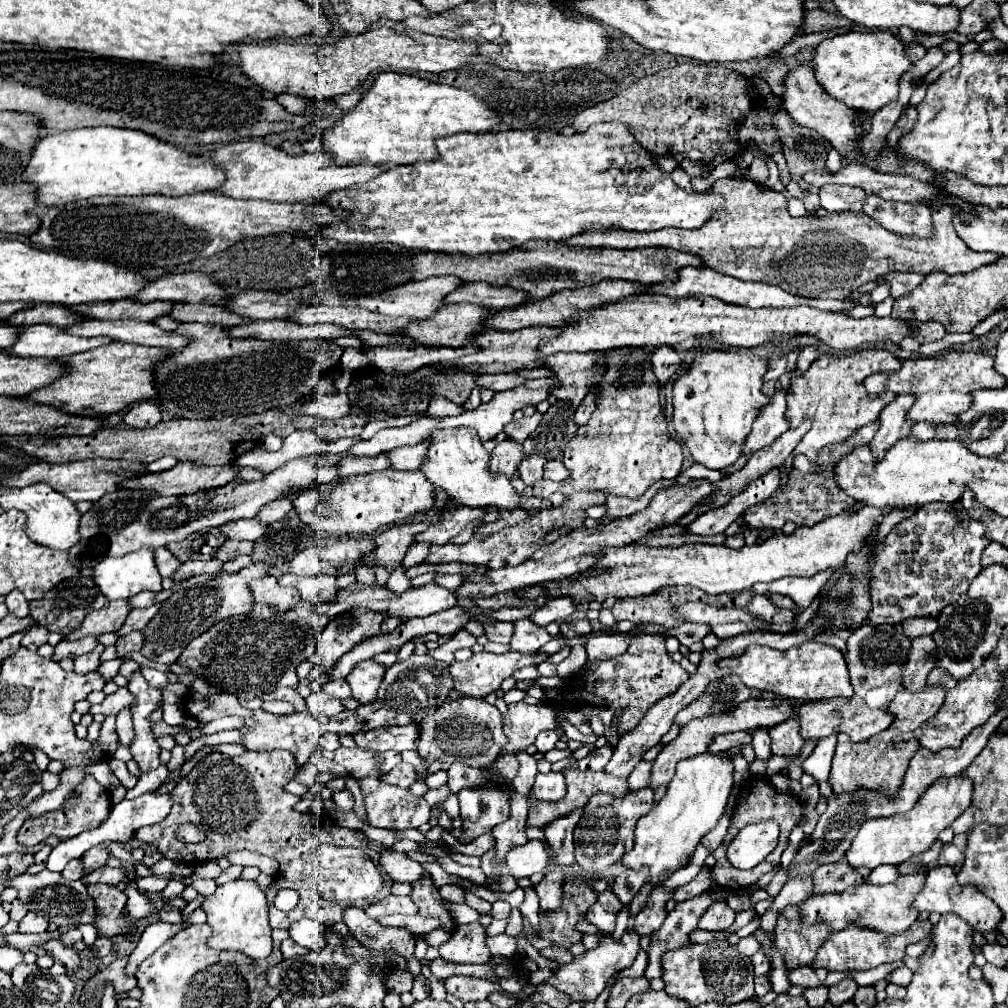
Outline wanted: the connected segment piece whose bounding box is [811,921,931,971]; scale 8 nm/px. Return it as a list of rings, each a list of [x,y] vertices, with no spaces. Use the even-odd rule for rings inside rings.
[[[915,921],[907,931],[895,935],[895,937],[883,937],[881,933],[871,933],[871,929],[857,929],[851,925],[851,929],[845,929],[843,933],[831,933],[829,939],[821,945],[821,949],[815,955],[813,969],[825,969],[825,971],[865,971],[875,969],[885,963],[895,963],[905,957],[905,947],[909,943],[917,943],[923,937],[931,933],[929,921]]]

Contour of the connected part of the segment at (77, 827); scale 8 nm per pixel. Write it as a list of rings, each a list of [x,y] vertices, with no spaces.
[[[87,775],[85,781],[71,791],[69,799],[63,803],[61,809],[57,809],[53,813],[39,815],[39,817],[29,817],[23,823],[23,827],[19,829],[17,841],[21,845],[37,845],[43,839],[47,839],[49,835],[55,835],[57,839],[71,839],[83,831],[89,831],[91,825],[101,825],[105,821],[105,816],[109,816],[111,806],[109,791],[105,787],[101,787],[91,775]]]

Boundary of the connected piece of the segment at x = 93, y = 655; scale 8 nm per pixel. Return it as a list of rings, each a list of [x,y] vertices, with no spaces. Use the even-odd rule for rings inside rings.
[[[97,645],[91,653],[81,655],[81,657],[75,657],[75,673],[85,675],[85,673],[95,671],[99,667],[99,657],[101,657],[103,649],[105,649],[105,645]]]

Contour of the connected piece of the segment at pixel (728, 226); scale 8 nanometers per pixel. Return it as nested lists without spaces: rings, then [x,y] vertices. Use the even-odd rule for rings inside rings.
[[[743,177],[719,179],[713,183],[713,189],[719,189],[719,193],[727,197],[727,209],[699,229],[661,229],[657,233],[603,229],[599,233],[579,233],[579,237],[571,237],[567,243],[613,249],[673,247],[677,251],[701,255],[703,261],[719,273],[733,275],[743,281],[779,285],[787,293],[819,299],[847,299],[861,285],[891,271],[913,271],[923,275],[943,271],[955,275],[969,273],[1003,257],[999,253],[977,253],[969,249],[955,233],[955,211],[951,207],[933,209],[935,237],[931,237],[931,241],[921,241],[917,237],[899,237],[885,231],[879,223],[859,211],[827,213],[825,217],[791,217],[783,193],[771,191]]]

